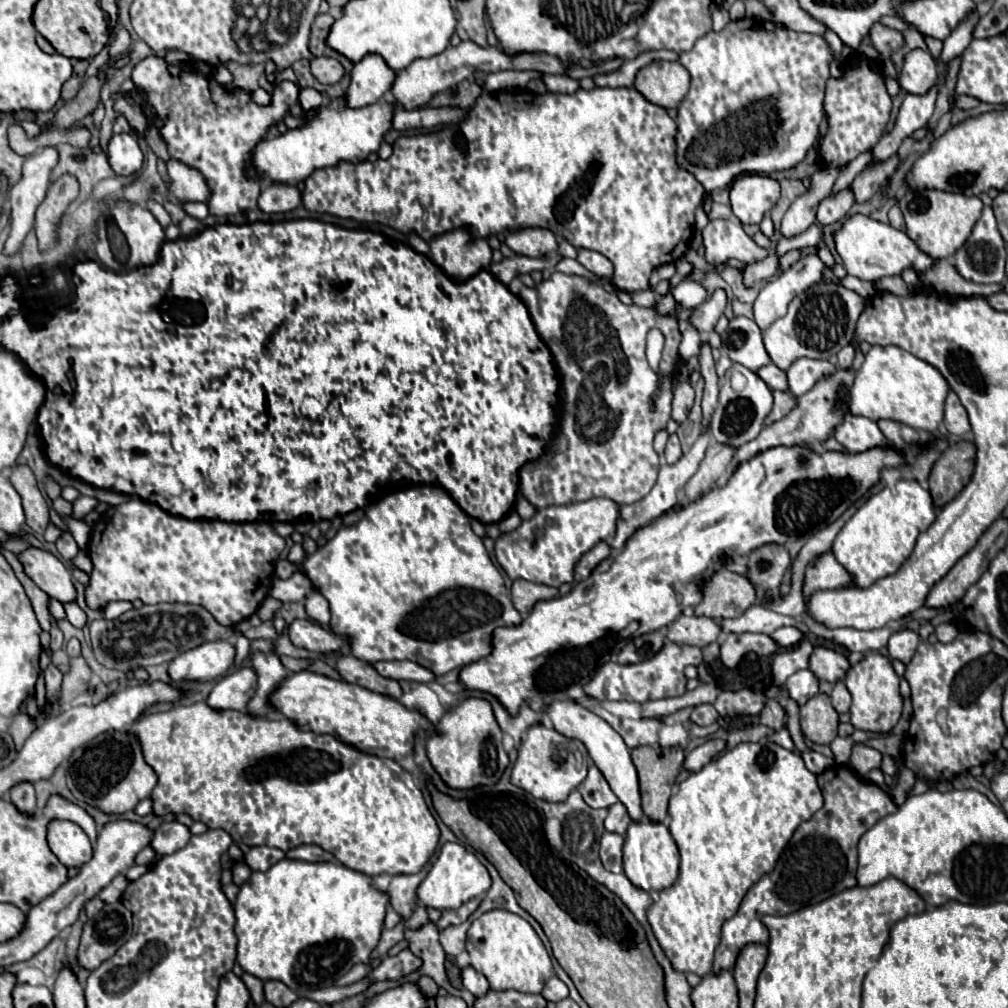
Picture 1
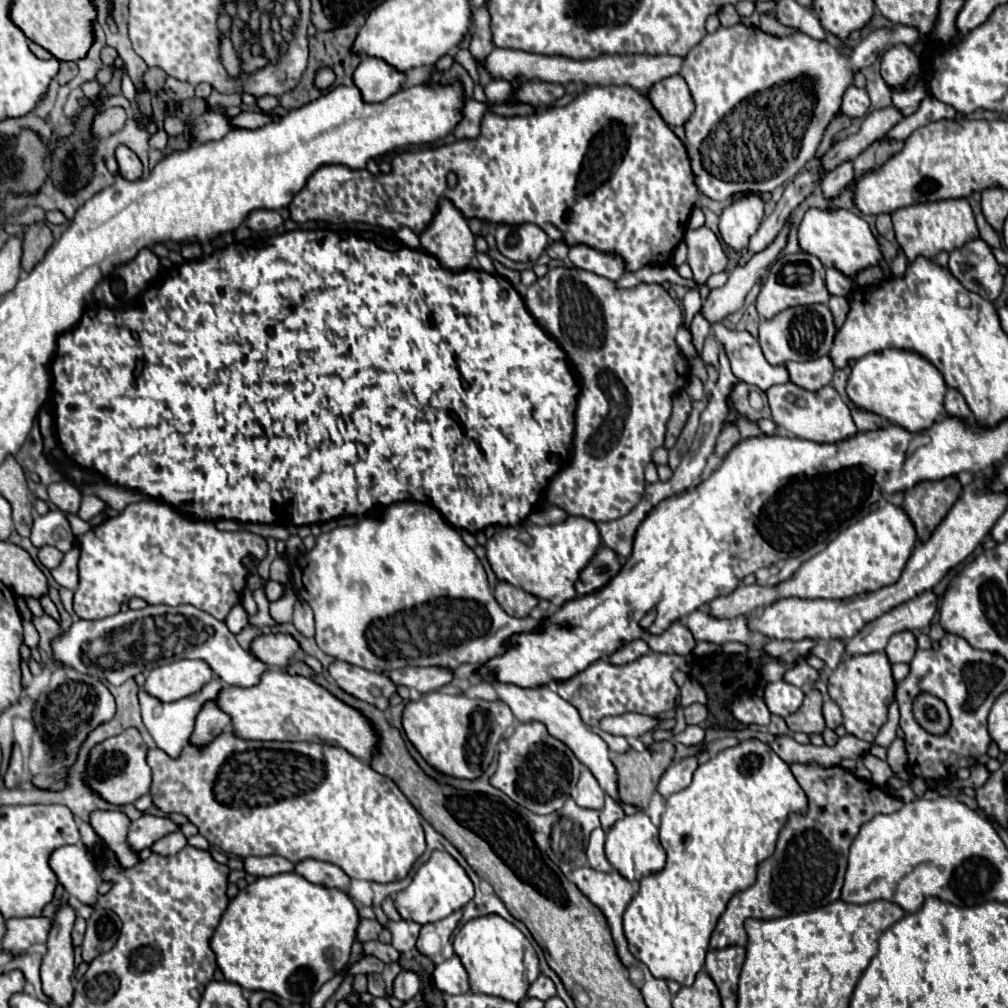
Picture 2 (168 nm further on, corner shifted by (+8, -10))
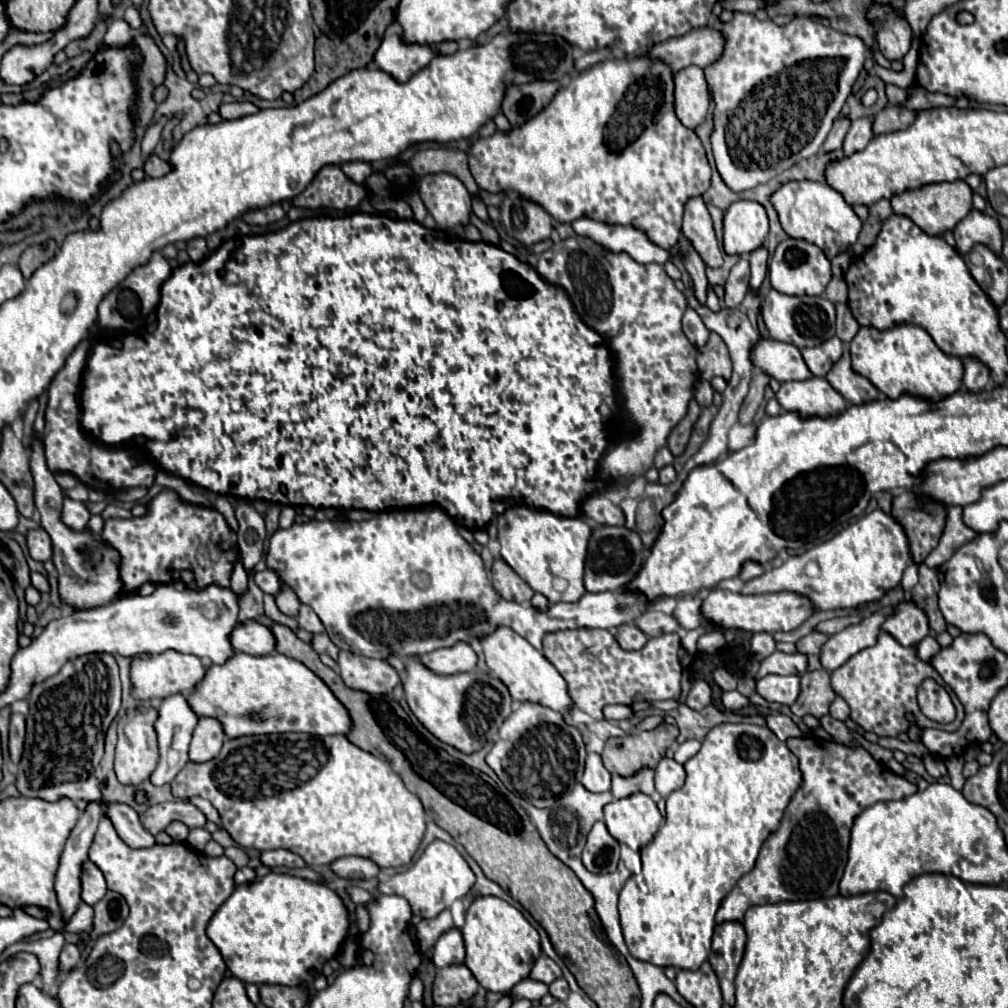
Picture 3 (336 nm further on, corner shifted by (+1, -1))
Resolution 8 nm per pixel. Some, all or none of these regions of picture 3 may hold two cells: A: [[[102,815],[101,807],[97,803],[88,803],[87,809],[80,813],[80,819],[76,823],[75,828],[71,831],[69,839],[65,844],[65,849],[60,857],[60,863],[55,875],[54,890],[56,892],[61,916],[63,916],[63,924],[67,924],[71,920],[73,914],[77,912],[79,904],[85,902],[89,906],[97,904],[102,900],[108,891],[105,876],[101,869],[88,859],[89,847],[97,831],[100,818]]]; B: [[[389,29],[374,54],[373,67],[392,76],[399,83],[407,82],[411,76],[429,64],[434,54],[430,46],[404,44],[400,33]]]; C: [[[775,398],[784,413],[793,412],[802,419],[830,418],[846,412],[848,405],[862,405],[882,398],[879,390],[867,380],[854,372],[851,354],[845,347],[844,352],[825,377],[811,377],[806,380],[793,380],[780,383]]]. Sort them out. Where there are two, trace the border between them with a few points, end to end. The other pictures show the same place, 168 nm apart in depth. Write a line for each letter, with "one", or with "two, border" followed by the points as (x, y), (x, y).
A: two, border (87, 858), (80, 867), (79, 884), (82, 900)
B: one
C: two, border (825, 377), (836, 391), (848, 404)

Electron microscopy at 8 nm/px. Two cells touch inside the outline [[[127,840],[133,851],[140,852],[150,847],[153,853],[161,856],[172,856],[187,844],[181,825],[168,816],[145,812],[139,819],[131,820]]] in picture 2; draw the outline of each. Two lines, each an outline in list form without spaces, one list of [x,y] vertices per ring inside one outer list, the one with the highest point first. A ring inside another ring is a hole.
[[[144,812],[139,819],[131,820],[127,840],[133,851],[140,852],[142,849],[151,848],[164,835],[178,830],[181,830],[181,825],[174,823],[168,816]]]
[[[178,830],[158,839],[152,844],[151,851],[161,856],[172,856],[180,852],[183,847],[186,847],[186,844],[187,837],[183,835],[182,830]]]

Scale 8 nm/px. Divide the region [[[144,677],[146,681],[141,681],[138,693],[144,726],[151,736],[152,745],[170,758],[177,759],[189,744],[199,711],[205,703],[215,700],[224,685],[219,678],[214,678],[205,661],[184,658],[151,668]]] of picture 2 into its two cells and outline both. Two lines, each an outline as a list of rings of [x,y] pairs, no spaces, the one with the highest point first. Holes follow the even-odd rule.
[[[184,658],[151,668],[144,677],[146,681],[141,681],[141,690],[165,702],[198,693],[214,679],[212,669],[205,661]]]
[[[214,678],[207,685],[204,685],[200,692],[172,702],[160,701],[160,699],[145,693],[144,690],[139,690],[138,697],[141,717],[149,736],[151,736],[152,745],[164,751],[170,758],[177,759],[177,757],[180,757],[182,750],[189,744],[190,734],[194,729],[196,716],[198,716],[199,711],[202,710],[205,703],[215,700],[223,686],[219,678]]]

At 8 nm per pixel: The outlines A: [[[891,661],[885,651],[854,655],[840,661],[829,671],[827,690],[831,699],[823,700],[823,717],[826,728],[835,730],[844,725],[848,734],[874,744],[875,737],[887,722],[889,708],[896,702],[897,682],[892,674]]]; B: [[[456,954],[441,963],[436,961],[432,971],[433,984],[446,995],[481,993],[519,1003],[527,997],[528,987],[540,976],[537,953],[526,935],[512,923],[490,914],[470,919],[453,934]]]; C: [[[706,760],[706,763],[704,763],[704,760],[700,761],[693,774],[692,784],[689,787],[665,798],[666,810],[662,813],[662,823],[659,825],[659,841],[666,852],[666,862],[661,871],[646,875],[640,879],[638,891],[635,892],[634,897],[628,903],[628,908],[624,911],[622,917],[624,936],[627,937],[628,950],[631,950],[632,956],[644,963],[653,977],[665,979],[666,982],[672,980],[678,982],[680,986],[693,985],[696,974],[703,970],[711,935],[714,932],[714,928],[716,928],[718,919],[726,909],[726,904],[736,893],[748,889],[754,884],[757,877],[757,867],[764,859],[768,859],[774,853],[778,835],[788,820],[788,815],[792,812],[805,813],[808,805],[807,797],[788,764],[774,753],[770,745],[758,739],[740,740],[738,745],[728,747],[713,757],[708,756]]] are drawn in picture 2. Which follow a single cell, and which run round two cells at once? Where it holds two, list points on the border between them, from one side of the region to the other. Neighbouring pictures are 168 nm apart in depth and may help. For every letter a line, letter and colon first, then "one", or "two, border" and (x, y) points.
A: two, border (831, 697), (841, 710), (843, 724)
B: two, border (455, 955), (459, 958), (467, 974), (470, 991)
C: one

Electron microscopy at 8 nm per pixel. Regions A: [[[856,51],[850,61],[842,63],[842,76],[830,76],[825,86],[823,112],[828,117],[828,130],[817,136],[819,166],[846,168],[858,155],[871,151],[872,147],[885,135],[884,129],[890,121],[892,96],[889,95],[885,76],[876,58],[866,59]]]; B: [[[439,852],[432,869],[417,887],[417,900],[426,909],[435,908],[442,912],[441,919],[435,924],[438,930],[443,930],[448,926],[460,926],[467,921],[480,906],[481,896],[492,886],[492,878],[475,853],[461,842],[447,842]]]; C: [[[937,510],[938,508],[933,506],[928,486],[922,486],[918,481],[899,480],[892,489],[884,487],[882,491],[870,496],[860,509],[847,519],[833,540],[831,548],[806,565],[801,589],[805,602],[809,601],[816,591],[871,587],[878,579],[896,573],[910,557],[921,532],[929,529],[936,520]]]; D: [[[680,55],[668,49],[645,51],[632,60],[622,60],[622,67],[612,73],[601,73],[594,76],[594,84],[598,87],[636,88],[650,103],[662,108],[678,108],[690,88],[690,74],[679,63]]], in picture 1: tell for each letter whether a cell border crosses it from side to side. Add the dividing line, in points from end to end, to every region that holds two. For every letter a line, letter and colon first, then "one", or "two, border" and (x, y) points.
A: one
B: two, border (480, 898), (469, 898), (457, 908), (445, 909), (442, 912)
C: two, border (831, 548), (836, 560), (852, 575), (852, 579), (857, 586)
D: two, border (678, 62), (655, 59), (648, 62), (635, 75), (633, 86)

